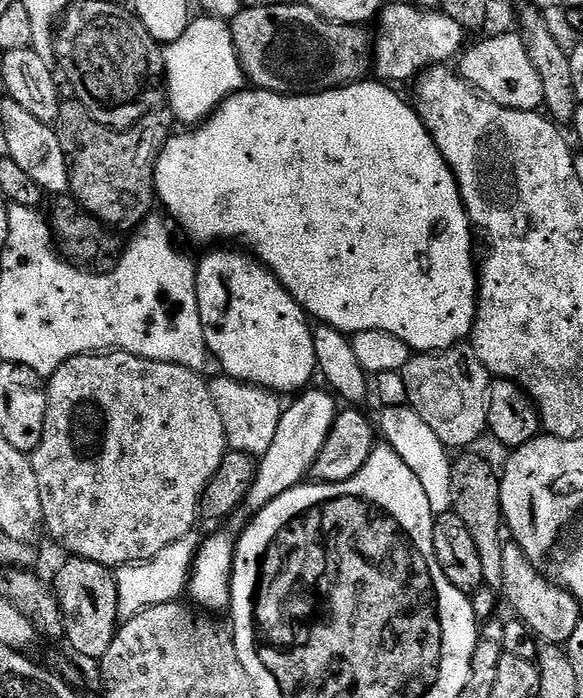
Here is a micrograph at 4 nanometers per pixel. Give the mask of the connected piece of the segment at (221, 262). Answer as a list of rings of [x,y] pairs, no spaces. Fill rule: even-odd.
[[[228,246],[221,248],[224,248],[221,252],[205,251],[208,253],[196,264],[198,310],[202,318],[202,334],[206,338],[211,359],[220,363],[219,371],[223,375],[241,380],[243,384],[267,388],[270,392],[285,394],[306,387],[312,375],[315,377],[318,372],[312,341],[313,325],[308,313],[255,256]]]

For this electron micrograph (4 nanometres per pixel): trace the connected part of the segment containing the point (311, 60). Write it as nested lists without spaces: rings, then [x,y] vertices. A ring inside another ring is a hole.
[[[307,2],[260,4],[257,8],[244,6],[230,27],[245,77],[266,92],[327,92],[330,88],[357,83],[370,68],[369,29],[355,24],[334,24],[325,16],[319,16]]]

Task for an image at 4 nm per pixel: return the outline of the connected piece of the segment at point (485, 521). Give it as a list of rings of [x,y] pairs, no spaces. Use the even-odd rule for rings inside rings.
[[[464,450],[460,457],[452,460],[450,470],[450,502],[451,511],[456,513],[462,522],[466,522],[466,530],[470,538],[474,538],[474,547],[478,550],[478,559],[484,567],[484,584],[496,584],[500,579],[500,563],[504,553],[504,544],[500,540],[502,532],[502,513],[500,511],[500,476],[492,469],[488,460],[483,460],[476,450]]]

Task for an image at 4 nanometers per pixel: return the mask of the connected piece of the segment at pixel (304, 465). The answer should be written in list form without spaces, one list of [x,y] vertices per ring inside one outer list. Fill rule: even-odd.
[[[281,411],[278,432],[274,434],[274,442],[270,442],[270,450],[259,457],[256,469],[256,480],[250,486],[247,507],[259,510],[267,506],[278,494],[286,494],[286,490],[297,488],[305,483],[312,471],[312,463],[322,450],[326,438],[332,429],[334,416],[328,412],[288,412]]]

